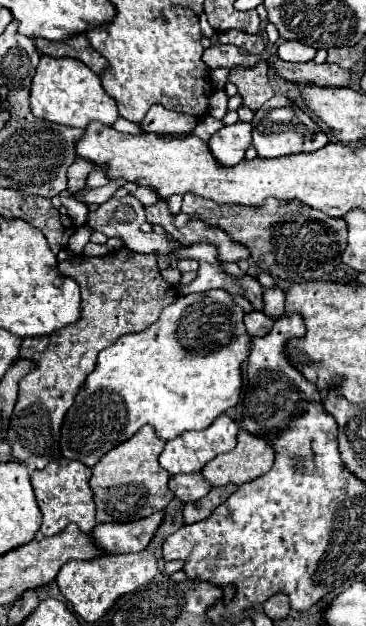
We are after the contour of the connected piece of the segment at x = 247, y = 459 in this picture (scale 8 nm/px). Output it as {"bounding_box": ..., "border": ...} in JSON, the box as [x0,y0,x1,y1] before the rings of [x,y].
{"bounding_box":[202,428,274,486],"border":[[[240,428],[238,446],[232,452],[220,454],[218,458],[210,460],[202,468],[202,474],[212,486],[240,486],[268,472],[272,468],[272,462],[274,448],[264,438]]]}

